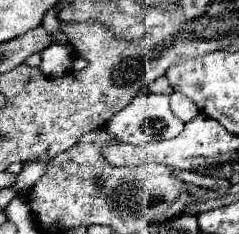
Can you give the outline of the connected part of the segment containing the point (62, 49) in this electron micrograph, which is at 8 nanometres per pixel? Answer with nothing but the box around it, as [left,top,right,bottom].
[39,43,75,77]

